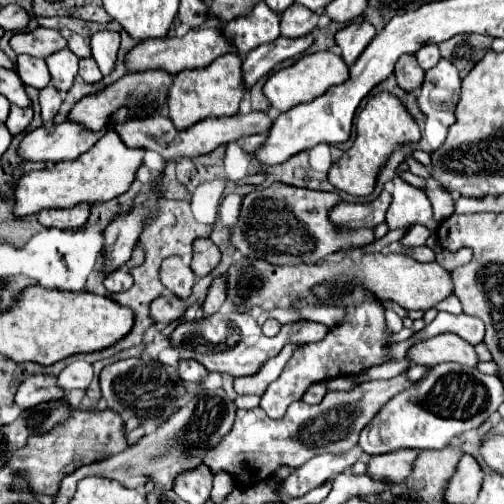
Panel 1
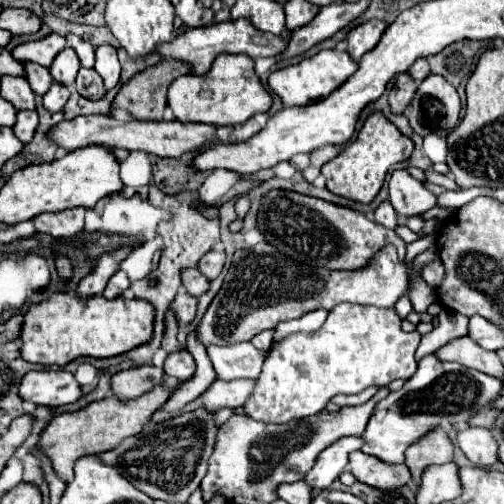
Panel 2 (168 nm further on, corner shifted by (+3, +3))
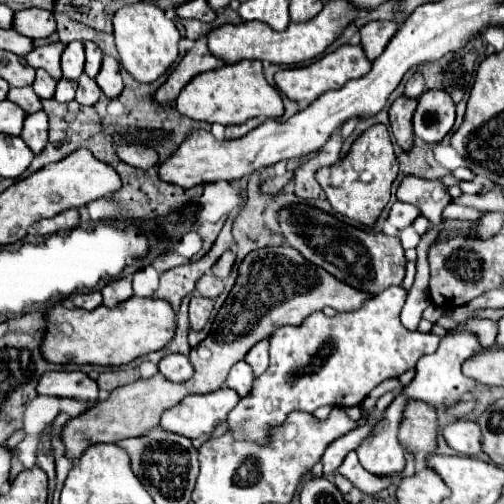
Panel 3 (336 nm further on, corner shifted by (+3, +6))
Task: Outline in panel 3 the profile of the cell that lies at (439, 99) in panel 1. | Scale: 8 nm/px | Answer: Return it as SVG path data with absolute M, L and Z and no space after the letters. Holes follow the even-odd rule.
M427 89L419 97L415 115L413 115L413 131L425 143L441 141L455 123L455 103L449 93L443 89Z

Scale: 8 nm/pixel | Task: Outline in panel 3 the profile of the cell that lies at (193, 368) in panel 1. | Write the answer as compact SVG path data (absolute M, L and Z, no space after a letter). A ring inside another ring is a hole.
M169 353L159 361L159 373L165 375L169 381L189 381L195 369L187 355Z

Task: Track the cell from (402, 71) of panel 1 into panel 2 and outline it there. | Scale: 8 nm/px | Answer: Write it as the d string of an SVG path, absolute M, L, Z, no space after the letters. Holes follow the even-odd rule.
M407 72L397 76L397 82L393 86L393 90L389 92L389 108L393 114L403 114L405 108L409 106L413 94L417 90L417 82L409 78Z

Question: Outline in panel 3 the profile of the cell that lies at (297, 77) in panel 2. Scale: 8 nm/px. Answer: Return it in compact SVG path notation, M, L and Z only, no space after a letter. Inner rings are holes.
M341 45L333 53L327 53L325 57L317 59L311 65L305 67L291 67L291 69L281 69L275 73L275 85L279 87L281 93L285 93L291 101L303 101L303 103L313 103L319 95L331 89L341 89L349 79L359 79L371 69L369 59L365 53L361 53L359 45Z

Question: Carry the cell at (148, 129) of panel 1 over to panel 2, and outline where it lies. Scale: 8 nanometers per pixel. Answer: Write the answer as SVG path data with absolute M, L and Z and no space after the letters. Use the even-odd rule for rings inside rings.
M77 116L75 120L61 122L57 124L51 132L49 138L65 150L77 150L85 146L107 146L107 148L125 148L125 150L141 150L147 154L155 154L161 158L177 158L185 152L195 152L203 144L211 142L215 138L215 126L209 124L183 124L179 120L175 122L129 122L129 124L119 124L111 116Z

